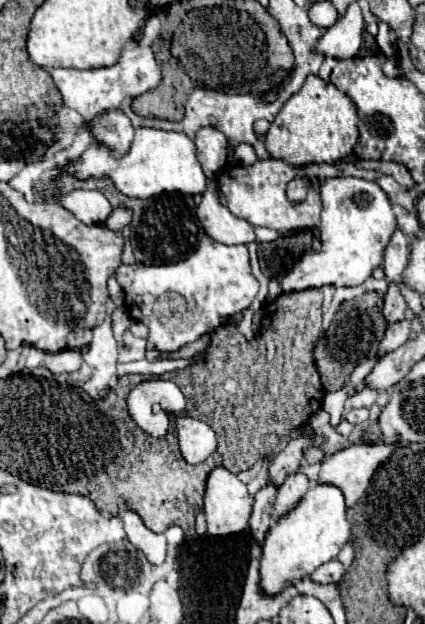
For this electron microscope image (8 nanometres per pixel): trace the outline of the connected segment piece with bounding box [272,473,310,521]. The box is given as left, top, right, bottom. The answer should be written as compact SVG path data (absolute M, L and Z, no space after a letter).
M294 473L292 477L288 477L278 487L276 503L274 503L274 509L272 509L272 519L278 521L288 511L292 511L298 505L298 501L306 495L308 489L310 489L310 479L304 473Z

